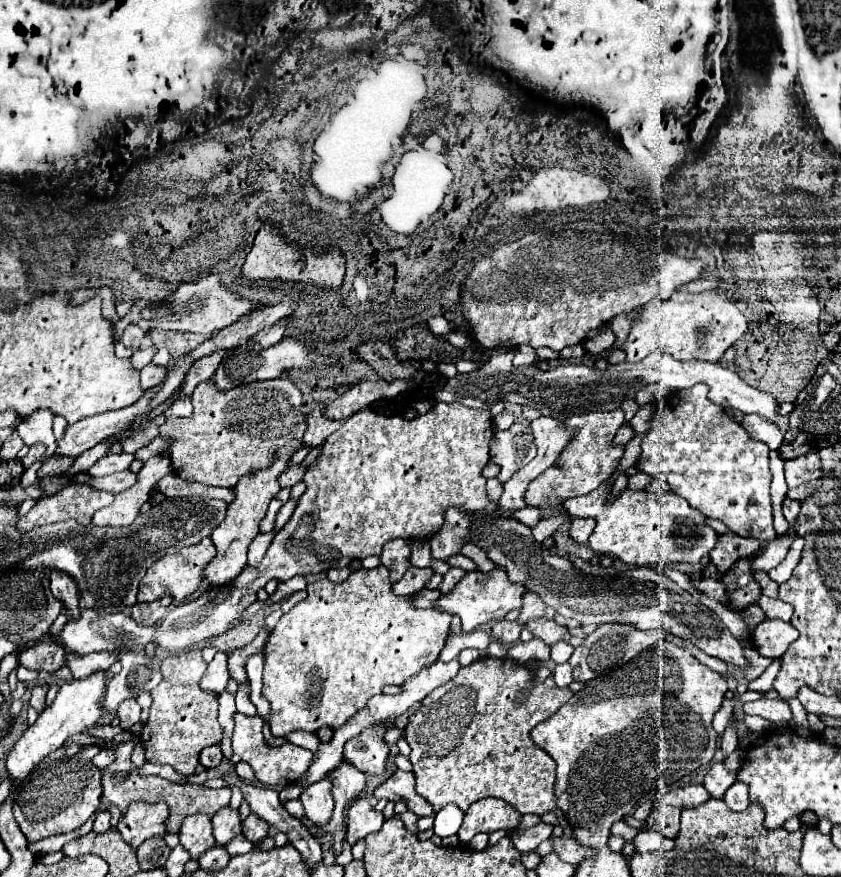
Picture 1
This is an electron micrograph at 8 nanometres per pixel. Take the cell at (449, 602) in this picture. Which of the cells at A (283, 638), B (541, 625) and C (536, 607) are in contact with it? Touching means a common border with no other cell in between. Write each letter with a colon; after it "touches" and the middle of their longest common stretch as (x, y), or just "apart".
A: touches (445, 611)
B: apart
C: touches (521, 599)

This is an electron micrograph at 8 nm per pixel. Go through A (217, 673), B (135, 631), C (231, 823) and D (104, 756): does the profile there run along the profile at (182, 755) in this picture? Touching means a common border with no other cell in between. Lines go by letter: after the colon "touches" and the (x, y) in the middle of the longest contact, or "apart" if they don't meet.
A: touches (199, 681)
B: touches (189, 649)
C: apart
D: apart

